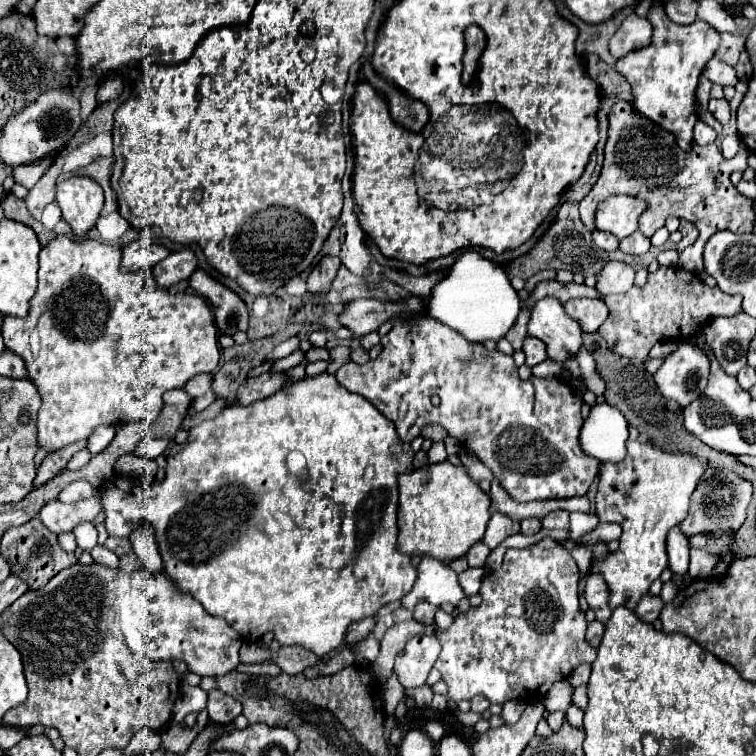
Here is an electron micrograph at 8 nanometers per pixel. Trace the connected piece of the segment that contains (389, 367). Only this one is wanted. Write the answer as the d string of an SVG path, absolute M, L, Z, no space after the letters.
M415 315L408 322L395 321L392 330L382 336L382 354L376 360L368 360L364 366L354 362L344 364L336 372L336 380L384 412L386 418L394 422L402 442L410 444L426 426L440 424L448 436L460 446L466 444L466 448L492 470L494 478L514 502L586 496L598 474L598 464L584 456L578 446L578 432L584 422L580 416L582 400L568 384L558 378L538 376L524 382L518 378L512 356L504 356L498 350L490 352L484 346L474 350L463 336L427 316Z

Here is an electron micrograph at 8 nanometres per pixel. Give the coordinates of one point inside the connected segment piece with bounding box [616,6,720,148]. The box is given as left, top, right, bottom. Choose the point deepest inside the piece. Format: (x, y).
(664, 76)

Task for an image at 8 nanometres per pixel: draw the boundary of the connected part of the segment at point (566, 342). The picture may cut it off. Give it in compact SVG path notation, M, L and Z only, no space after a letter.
M548 296L536 302L528 320L528 336L536 336L546 344L548 358L562 362L574 356L582 346L582 330L576 320L572 320L564 306Z

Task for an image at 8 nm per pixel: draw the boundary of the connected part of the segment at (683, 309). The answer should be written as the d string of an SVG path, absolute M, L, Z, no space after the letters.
M660 266L650 274L644 286L632 286L628 294L604 296L604 302L610 314L598 328L598 334L606 340L612 352L640 362L646 360L656 342L688 342L710 318L734 316L742 310L740 296L730 296L720 288L710 288L692 272L666 266Z

